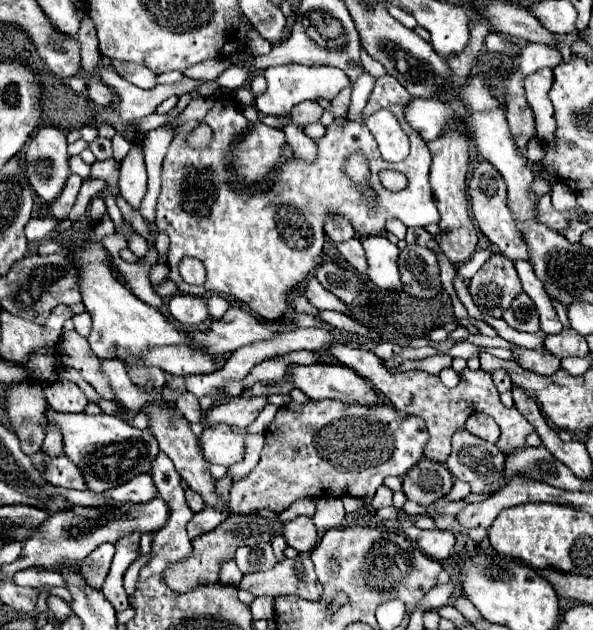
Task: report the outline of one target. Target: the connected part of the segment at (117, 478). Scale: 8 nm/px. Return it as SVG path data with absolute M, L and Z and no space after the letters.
M54 410L46 412L46 424L58 424L64 434L64 452L66 456L84 472L88 488L102 492L104 488L124 484L138 474L150 472L152 462L156 460L160 448L150 430L138 430L126 420L110 414L60 414Z

